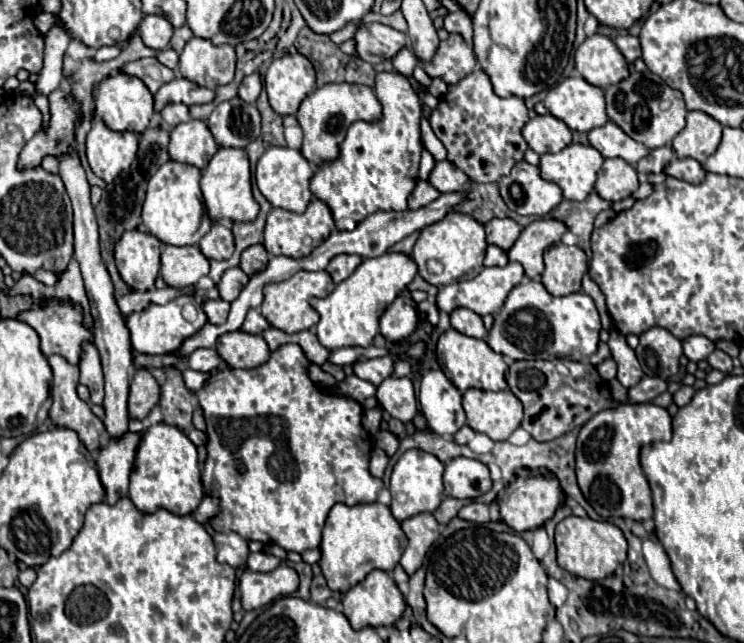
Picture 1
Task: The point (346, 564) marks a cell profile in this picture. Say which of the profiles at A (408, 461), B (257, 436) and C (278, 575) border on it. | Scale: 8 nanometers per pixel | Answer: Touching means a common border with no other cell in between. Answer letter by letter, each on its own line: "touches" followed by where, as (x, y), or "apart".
A: touches (393, 515)
B: touches (334, 505)
C: apart

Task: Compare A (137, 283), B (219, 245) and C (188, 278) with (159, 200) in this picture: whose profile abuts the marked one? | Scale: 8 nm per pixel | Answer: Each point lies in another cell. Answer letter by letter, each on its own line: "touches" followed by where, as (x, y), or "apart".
A: touches (152, 235)
B: touches (205, 234)
C: touches (179, 245)

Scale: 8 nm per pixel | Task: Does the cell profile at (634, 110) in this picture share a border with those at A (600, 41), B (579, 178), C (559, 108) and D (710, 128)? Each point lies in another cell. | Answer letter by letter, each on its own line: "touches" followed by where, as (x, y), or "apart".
A: touches (617, 82)
B: apart
C: touches (604, 105)
D: touches (682, 129)

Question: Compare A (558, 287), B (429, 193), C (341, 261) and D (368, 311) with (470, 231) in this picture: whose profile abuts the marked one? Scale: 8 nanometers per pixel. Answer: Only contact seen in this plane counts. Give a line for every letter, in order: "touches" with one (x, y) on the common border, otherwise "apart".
A: apart
B: apart
C: apart
D: touches (415, 263)

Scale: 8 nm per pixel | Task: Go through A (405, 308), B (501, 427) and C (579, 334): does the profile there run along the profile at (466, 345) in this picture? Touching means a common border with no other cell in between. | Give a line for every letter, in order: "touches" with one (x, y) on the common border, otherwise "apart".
A: apart
B: touches (484, 389)
C: touches (496, 351)

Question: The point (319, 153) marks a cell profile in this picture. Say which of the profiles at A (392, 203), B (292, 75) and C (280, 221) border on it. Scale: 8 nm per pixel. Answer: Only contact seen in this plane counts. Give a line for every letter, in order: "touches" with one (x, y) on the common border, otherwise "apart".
A: touches (352, 123)
B: touches (303, 99)
C: apart

